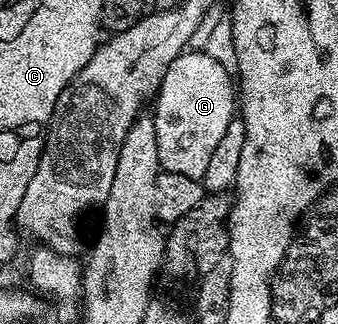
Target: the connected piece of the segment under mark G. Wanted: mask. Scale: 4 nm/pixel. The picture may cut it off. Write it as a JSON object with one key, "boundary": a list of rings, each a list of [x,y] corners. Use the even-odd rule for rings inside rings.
{"boundary":[[[186,51],[180,53],[167,67],[167,75],[163,75],[161,88],[155,94],[157,113],[152,114],[155,123],[155,139],[162,162],[167,163],[168,172],[175,175],[187,175],[200,178],[207,171],[209,151],[215,147],[219,139],[227,131],[227,123],[235,120],[235,85],[231,80],[230,70],[223,67],[223,63],[215,63],[211,55],[204,51]]]}

